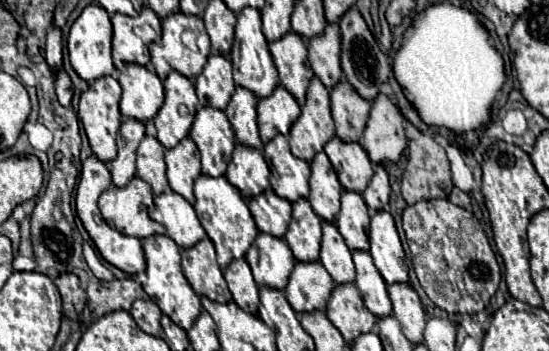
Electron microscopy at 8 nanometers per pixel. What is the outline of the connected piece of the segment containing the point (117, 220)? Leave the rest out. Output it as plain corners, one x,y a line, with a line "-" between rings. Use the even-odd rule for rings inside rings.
137,175
125,187
111,185
99,197
99,209
105,221
119,233
137,239
165,233
165,227
153,221
147,213
147,205
143,199
145,191
151,191
151,187

